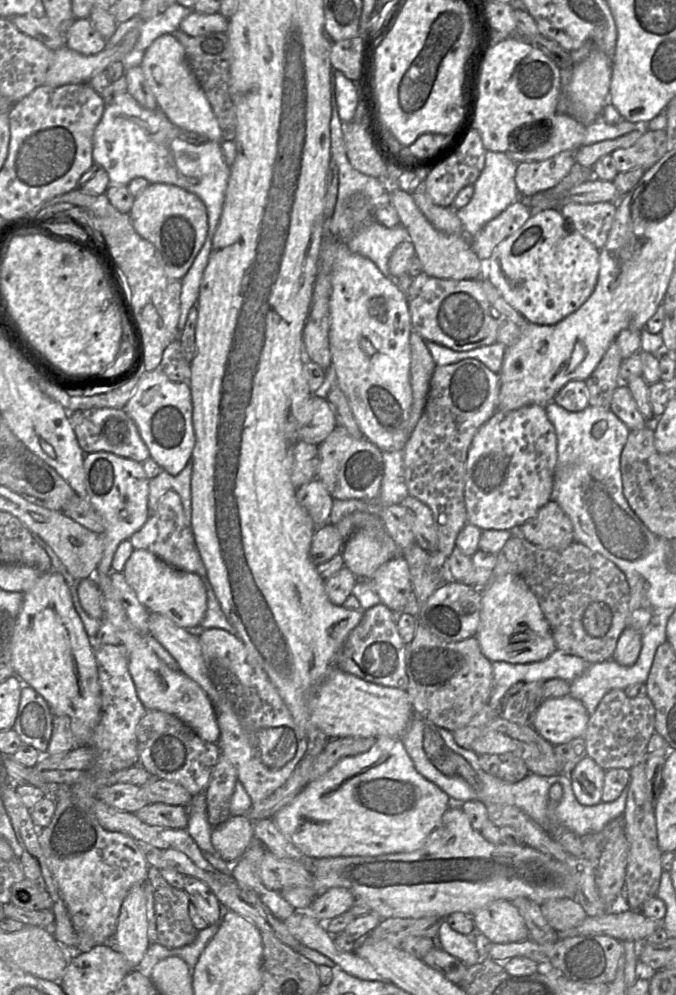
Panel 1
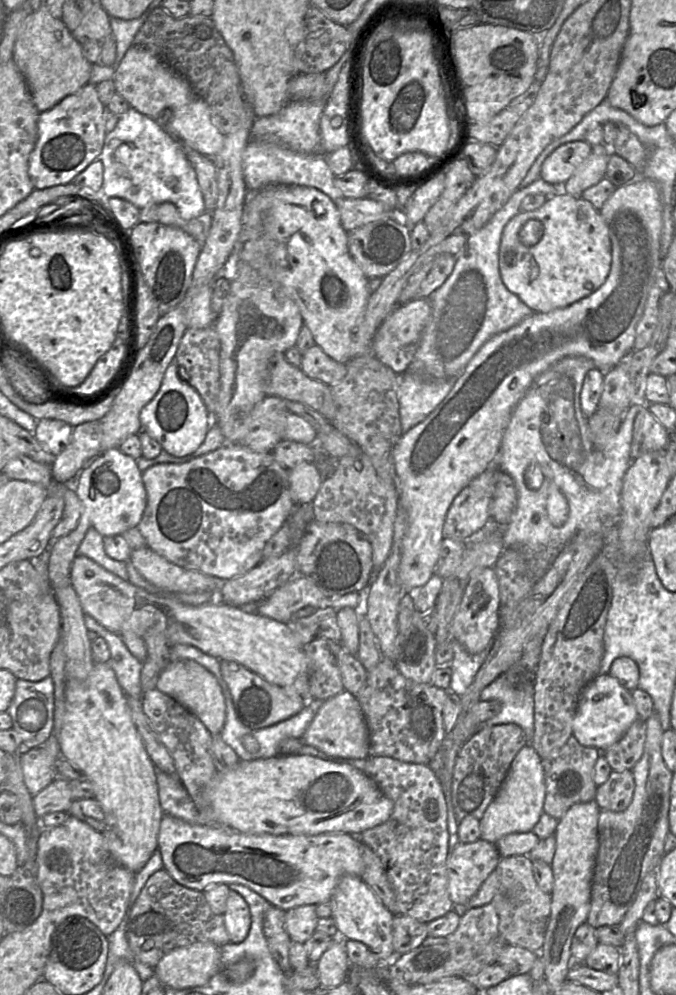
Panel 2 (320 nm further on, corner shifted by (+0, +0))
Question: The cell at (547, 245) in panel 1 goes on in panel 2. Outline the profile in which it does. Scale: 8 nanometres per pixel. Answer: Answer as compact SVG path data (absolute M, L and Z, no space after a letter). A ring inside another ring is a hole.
M562 188L538 209L517 213L502 232L502 282L533 313L566 308L596 292L608 277L611 261L609 230L600 210L581 197L562 192ZM578 210L586 214L586 220L579 220Z

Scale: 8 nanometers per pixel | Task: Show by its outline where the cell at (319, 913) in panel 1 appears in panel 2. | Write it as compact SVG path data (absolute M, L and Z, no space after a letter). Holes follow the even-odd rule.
M303 905L285 912L285 930L291 941L304 944L314 934L319 919L315 907L316 905Z

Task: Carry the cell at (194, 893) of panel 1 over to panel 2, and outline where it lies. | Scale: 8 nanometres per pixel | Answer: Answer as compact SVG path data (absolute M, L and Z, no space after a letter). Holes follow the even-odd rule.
M230 890L223 916L230 941L244 941L250 930L251 914L248 903L239 893Z

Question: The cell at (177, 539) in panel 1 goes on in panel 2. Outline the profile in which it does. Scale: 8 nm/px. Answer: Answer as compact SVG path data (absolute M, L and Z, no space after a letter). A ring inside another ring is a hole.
M228 444L221 446L213 452L207 453L189 462L182 464L160 463L142 473L142 480L147 493L146 508L140 523L139 531L146 541L146 546L165 557L169 562L182 568L197 571L222 580L229 580L243 575L263 560L263 549L266 542L278 532L288 519L295 503L292 501L289 489L289 470L281 466L271 452L259 453L251 450L244 444Z

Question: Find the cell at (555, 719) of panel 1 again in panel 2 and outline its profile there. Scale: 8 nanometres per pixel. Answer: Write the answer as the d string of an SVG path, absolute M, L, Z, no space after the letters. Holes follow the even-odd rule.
M599 674L582 691L573 719L573 736L586 747L603 752L619 741L630 725L638 719L632 693L609 674Z

